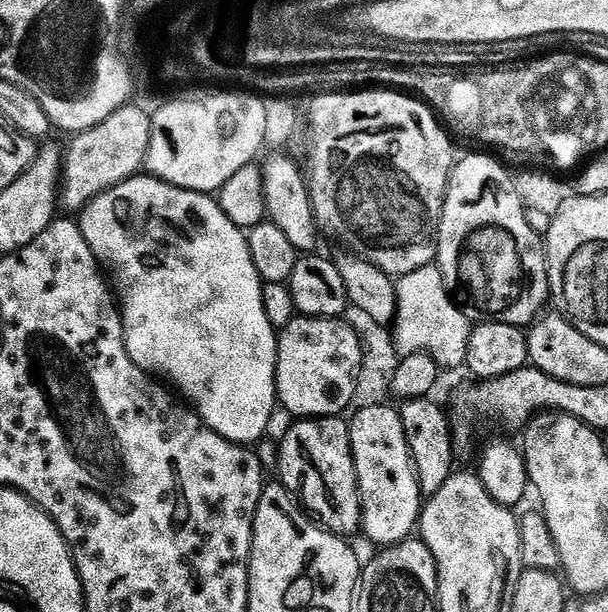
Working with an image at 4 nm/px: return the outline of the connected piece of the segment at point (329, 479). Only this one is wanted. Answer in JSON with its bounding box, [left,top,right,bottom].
[276,415,361,537]

